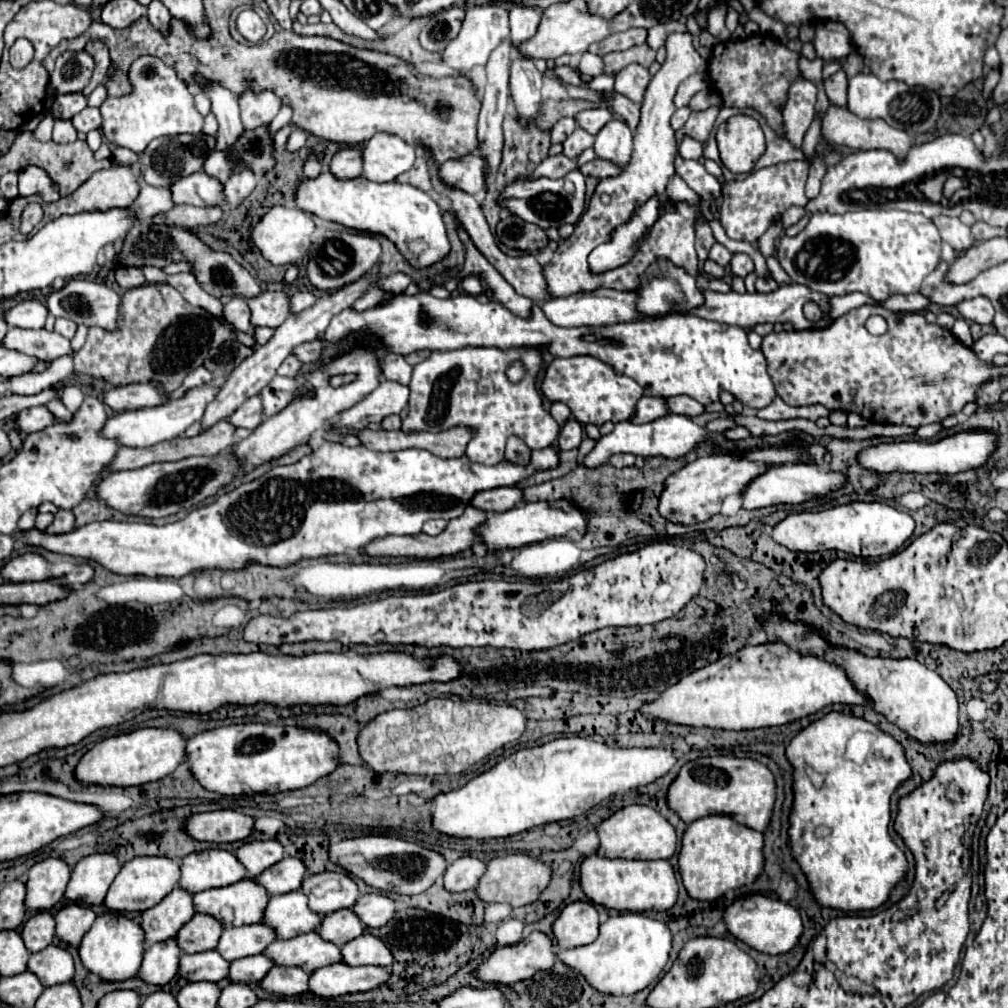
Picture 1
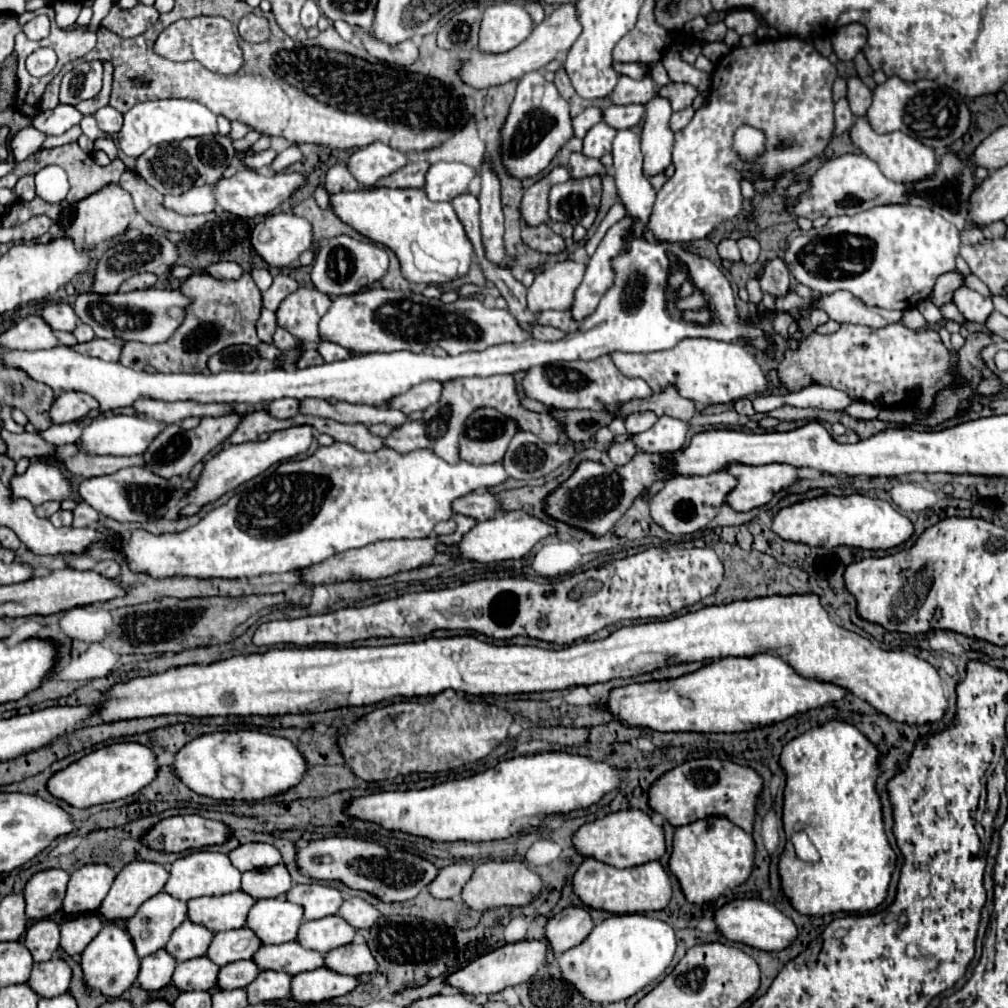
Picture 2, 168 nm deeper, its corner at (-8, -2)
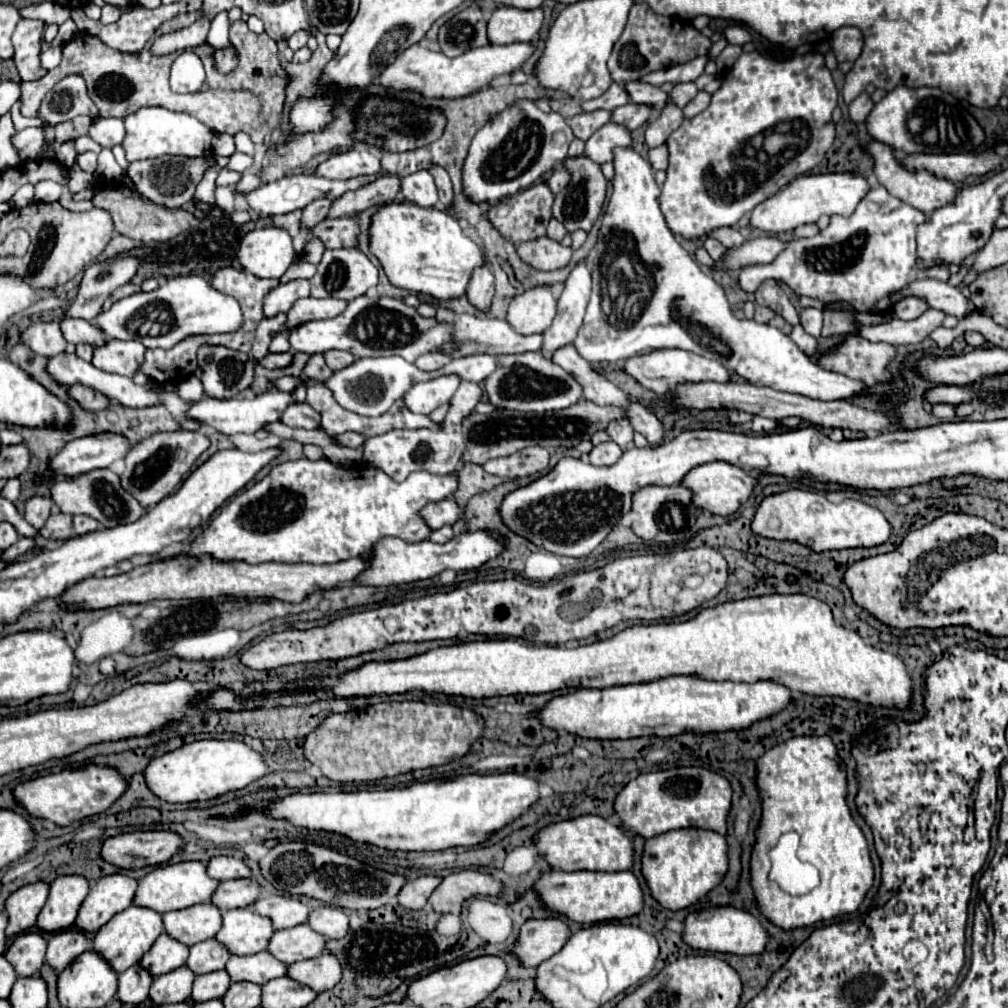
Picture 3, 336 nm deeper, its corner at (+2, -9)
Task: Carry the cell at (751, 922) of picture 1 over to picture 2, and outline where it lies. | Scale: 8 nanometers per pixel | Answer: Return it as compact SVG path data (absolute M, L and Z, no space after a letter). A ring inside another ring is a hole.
M735 899L727 905L723 905L715 913L715 923L729 941L745 943L745 945L761 949L761 951L781 951L797 939L795 923L787 915L783 915L775 905L765 903L761 899Z

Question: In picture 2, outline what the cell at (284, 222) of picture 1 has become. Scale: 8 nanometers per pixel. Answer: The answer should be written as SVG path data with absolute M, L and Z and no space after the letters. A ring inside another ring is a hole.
M277 213L255 225L251 233L255 251L271 267L289 267L313 245L313 227L295 213Z

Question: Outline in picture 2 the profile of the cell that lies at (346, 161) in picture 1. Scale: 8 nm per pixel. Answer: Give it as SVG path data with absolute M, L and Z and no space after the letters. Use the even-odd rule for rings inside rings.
M337 163L327 171L325 187L329 193L339 193L339 191L355 191L359 189L359 181L351 175L349 167L345 163Z

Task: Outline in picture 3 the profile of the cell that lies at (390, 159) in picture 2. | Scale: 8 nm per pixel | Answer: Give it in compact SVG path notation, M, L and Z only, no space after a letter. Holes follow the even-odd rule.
M351 148L347 152L335 154L329 160L321 162L315 168L315 176L323 176L323 178L331 178L331 180L347 180L347 178L355 178L361 174L375 174L381 172L381 162L379 156L373 154L373 150L369 148Z

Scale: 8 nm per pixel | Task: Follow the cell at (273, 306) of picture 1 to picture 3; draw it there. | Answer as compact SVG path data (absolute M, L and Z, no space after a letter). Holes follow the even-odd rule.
M301 298L295 302L293 310L287 312L287 332L289 332L289 326L297 326L297 322L333 318L333 316L339 316L345 308L347 308L347 302L337 298L325 298L325 300Z

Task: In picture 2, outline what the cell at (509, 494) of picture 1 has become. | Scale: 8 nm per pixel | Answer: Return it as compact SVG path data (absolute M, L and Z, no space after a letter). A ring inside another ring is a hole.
M475 491L459 499L459 503L455 503L455 513L463 513L477 521L485 521L495 517L495 513L501 513L501 501L489 491Z

